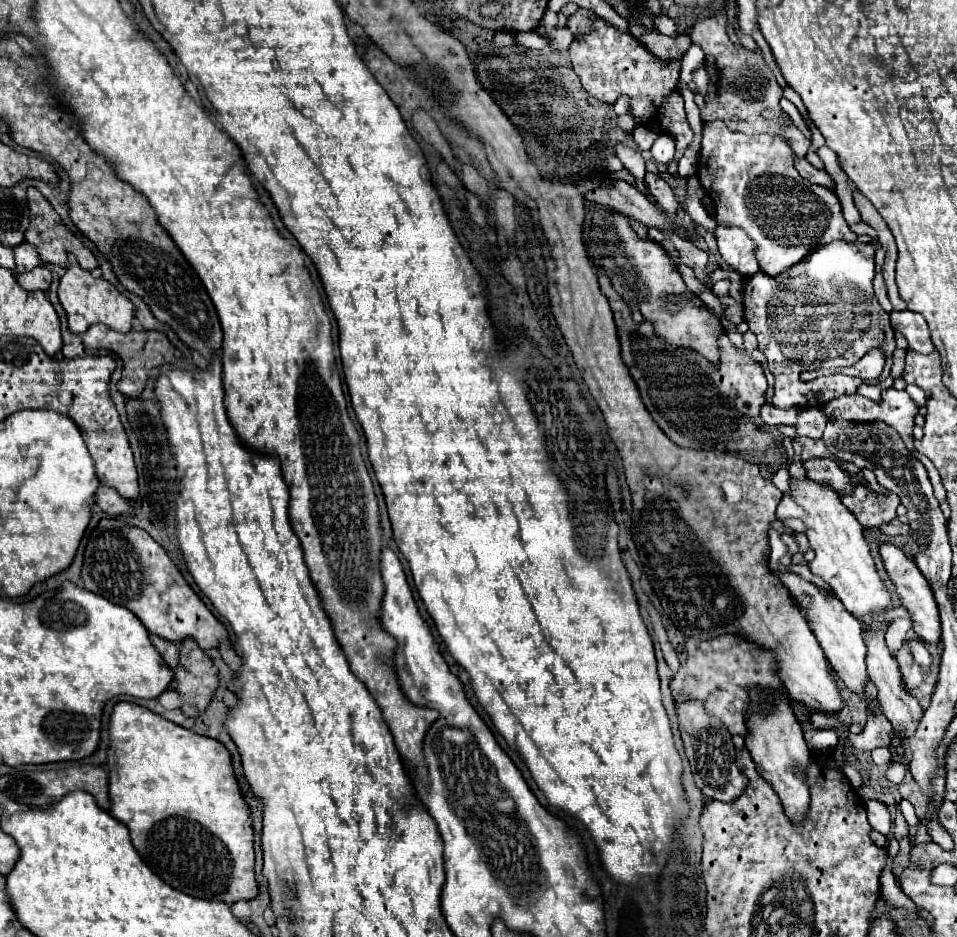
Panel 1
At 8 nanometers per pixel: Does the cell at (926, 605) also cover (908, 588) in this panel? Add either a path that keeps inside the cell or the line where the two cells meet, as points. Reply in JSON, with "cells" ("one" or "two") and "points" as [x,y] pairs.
{"cells":"one","points":[[915,600]]}

